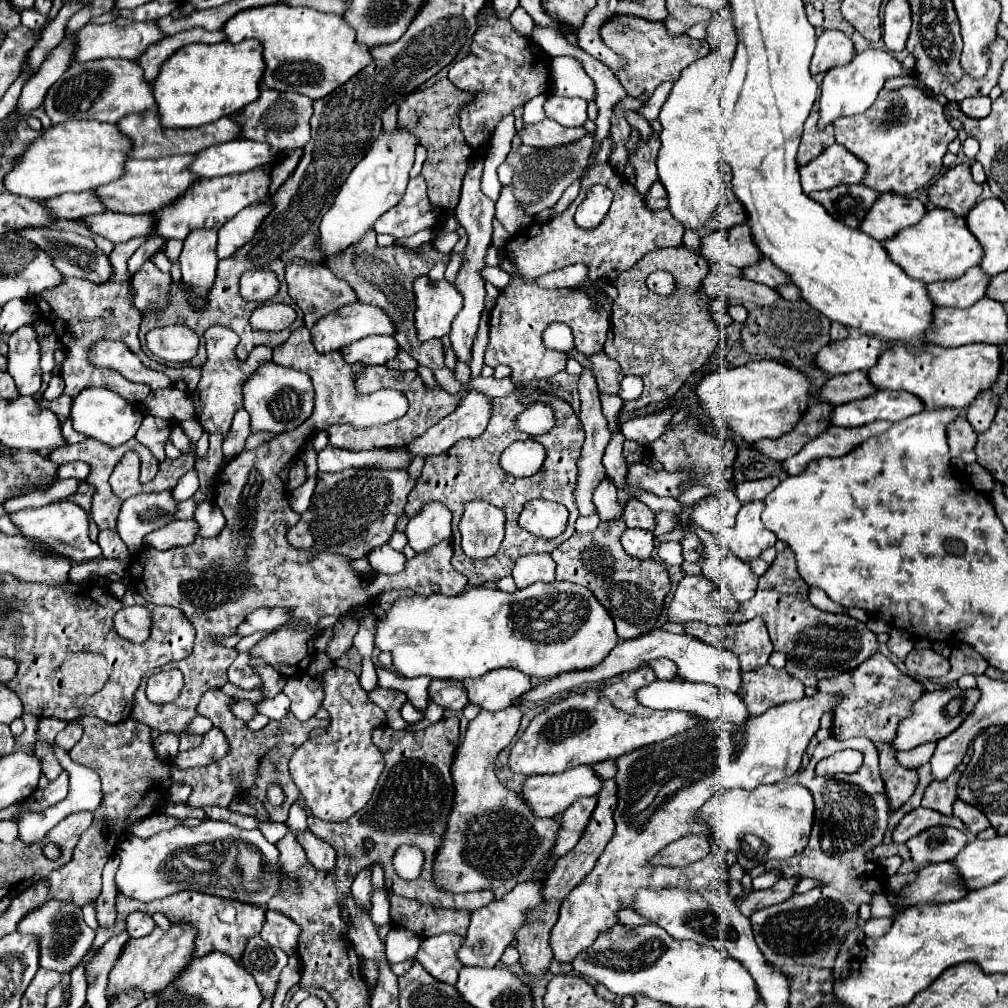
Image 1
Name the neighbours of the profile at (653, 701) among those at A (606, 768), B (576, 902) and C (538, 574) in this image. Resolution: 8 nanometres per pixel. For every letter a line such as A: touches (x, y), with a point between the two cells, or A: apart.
A: apart
B: touches (725, 720)
C: apart

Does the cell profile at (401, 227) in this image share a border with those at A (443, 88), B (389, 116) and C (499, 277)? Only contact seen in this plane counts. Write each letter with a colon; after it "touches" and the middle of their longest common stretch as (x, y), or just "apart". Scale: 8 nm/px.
A: touches (427, 194)
B: apart
C: apart

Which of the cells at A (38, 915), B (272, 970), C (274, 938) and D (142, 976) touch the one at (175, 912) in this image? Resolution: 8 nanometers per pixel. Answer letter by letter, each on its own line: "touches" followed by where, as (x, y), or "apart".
A: touches (94, 939)
B: touches (245, 945)
C: touches (263, 922)
D: touches (191, 927)

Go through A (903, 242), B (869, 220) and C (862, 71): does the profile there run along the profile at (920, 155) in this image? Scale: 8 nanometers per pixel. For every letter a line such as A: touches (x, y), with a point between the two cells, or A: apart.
A: apart
B: touches (892, 192)
C: touches (861, 112)

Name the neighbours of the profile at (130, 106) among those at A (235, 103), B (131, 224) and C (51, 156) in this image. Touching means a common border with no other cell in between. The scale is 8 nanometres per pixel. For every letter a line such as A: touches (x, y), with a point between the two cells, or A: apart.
A: touches (152, 95)
B: apart
C: touches (85, 118)

